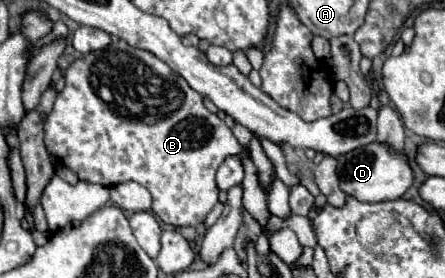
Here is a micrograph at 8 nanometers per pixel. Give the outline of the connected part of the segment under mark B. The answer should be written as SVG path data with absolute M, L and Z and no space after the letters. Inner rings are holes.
M123 40L91 52L67 68L65 88L45 120L45 146L65 168L73 170L79 180L101 186L117 186L133 180L145 186L153 196L155 216L177 228L195 228L205 220L217 204L215 172L227 156L237 154L245 170L243 208L263 230L271 218L267 196L259 186L257 168L253 160L243 154L243 146L231 128L205 108L203 96L195 92L185 78L177 76L151 52L133 48ZM137 62L143 62L141 82L135 82ZM99 86L111 88L115 106L99 98ZM135 86L143 86L139 92L143 94L141 100ZM91 96L95 96L95 104L91 104Z

